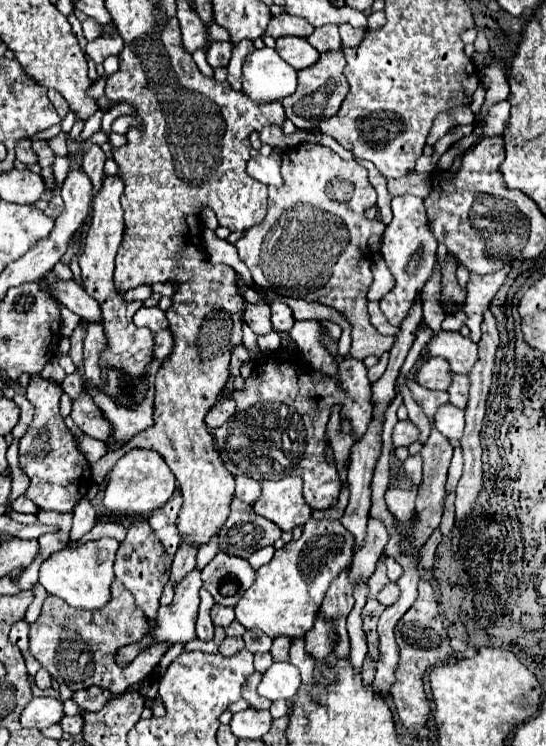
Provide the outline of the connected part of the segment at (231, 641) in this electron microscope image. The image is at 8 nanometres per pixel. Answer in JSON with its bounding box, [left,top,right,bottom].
[220,637,244,655]

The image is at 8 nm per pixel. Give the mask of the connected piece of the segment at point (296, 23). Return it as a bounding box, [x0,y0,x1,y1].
[264,13,314,39]

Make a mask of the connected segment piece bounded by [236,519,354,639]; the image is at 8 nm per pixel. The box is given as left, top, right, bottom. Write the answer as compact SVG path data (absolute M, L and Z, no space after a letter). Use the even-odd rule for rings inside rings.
M310 519L302 529L304 529L304 533L298 541L286 543L282 549L278 549L274 553L274 559L268 565L258 569L256 581L244 593L244 597L238 601L236 621L242 623L246 629L260 629L266 635L270 635L272 639L280 637L280 635L288 635L292 639L304 637L306 631L310 631L314 627L316 613L320 611L322 599L324 599L330 583L338 575L338 571L344 571L350 567L350 561L354 557L354 535L340 521Z

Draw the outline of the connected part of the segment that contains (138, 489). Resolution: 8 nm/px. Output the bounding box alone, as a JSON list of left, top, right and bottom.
[104,449,176,515]

